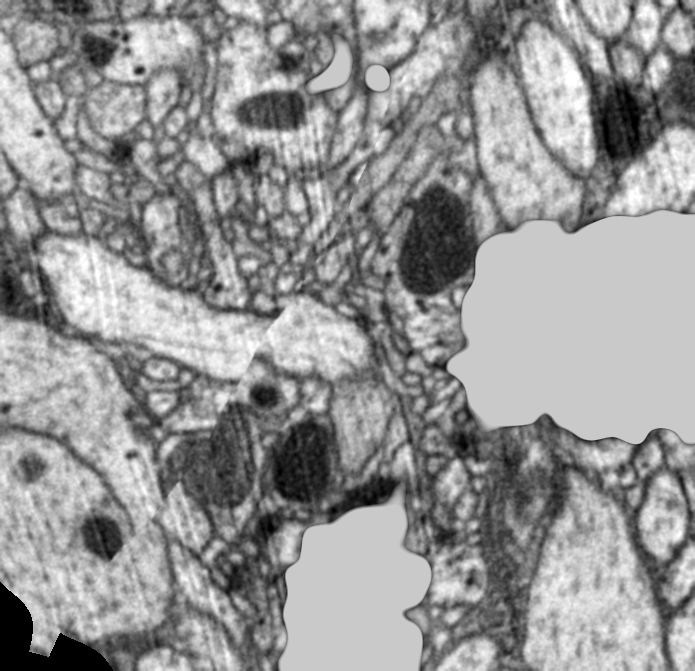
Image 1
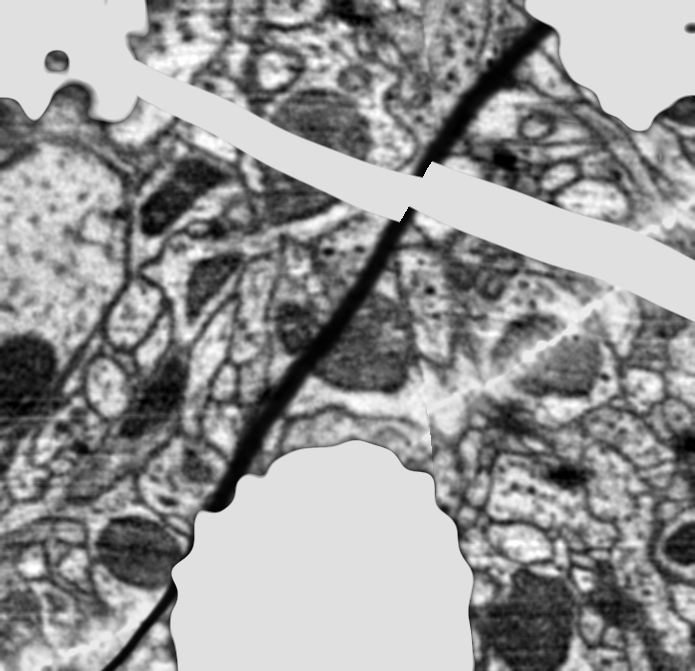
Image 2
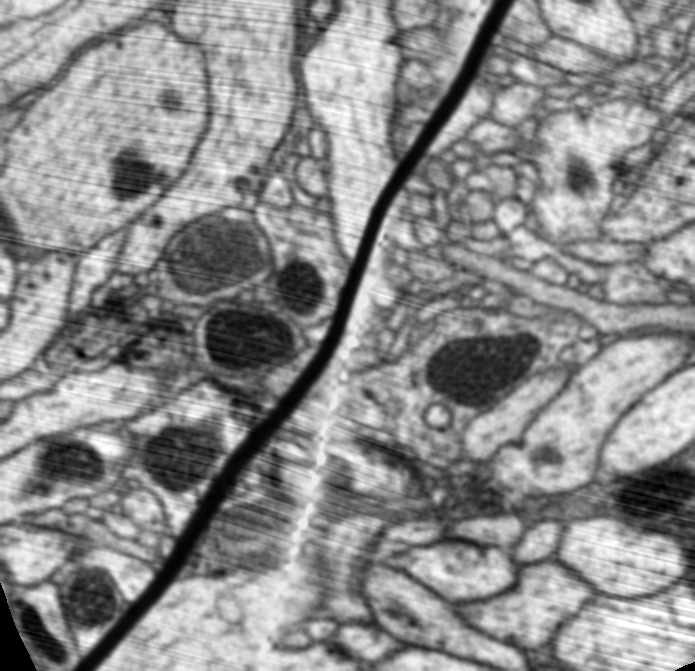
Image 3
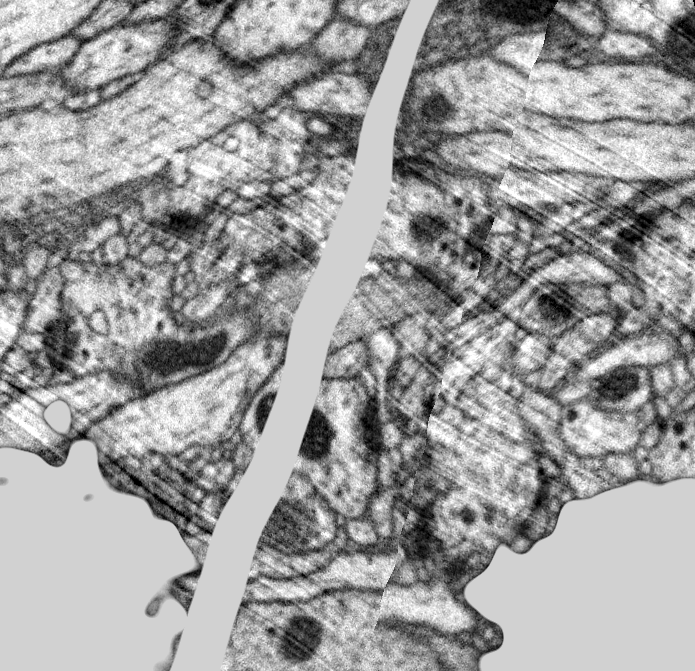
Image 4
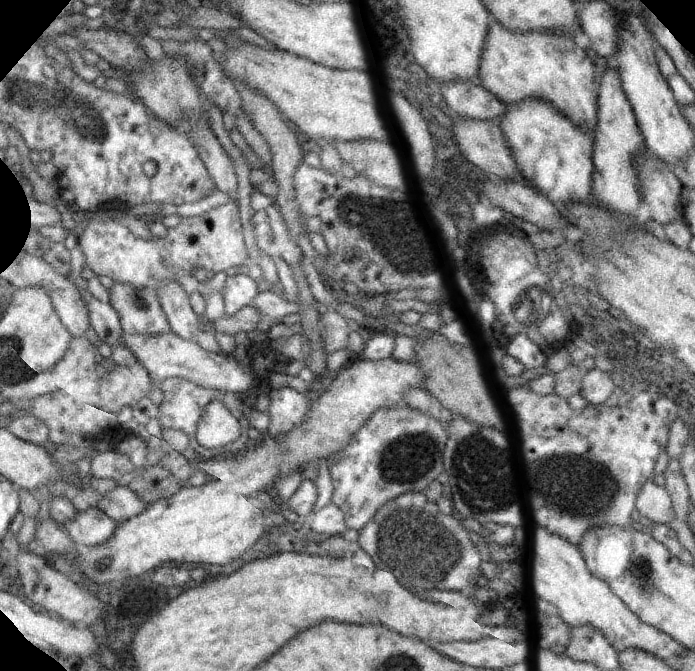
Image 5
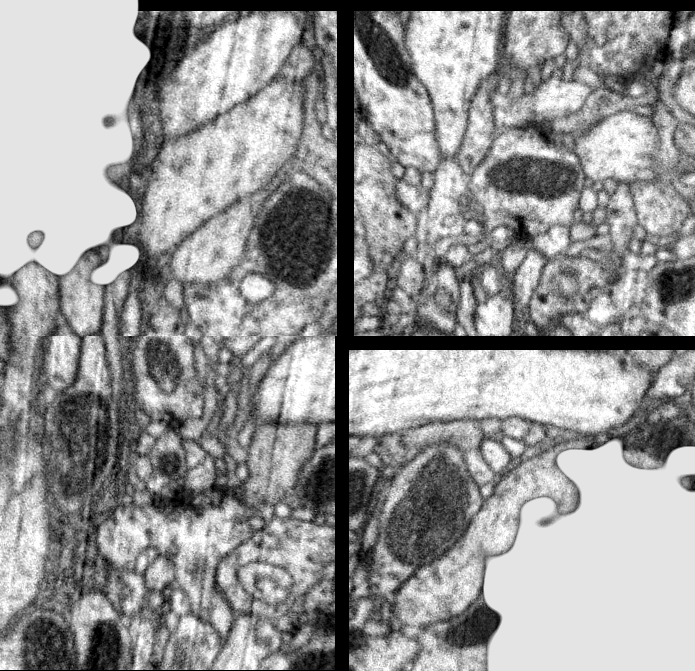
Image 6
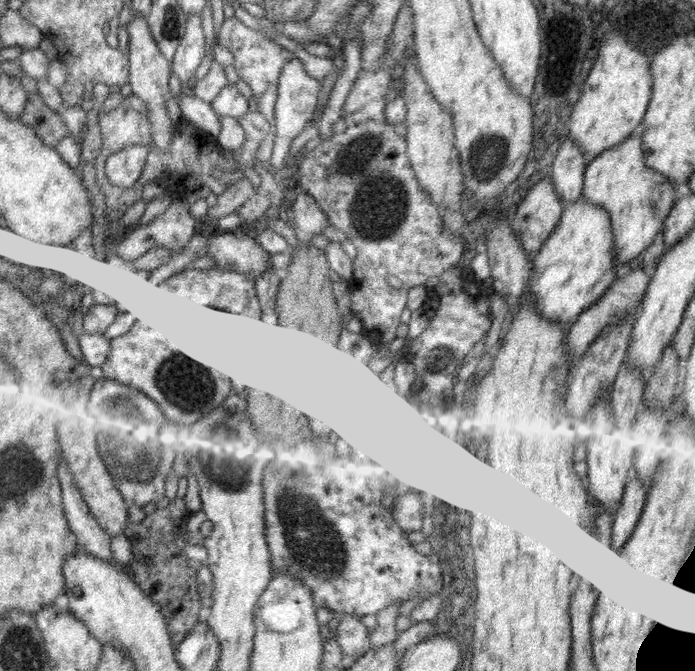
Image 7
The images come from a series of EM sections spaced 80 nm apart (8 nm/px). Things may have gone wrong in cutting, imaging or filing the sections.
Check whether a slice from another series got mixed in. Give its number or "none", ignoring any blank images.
2

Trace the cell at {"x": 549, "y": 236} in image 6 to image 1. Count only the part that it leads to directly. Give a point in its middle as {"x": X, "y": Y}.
{"x": 204, "y": 153}

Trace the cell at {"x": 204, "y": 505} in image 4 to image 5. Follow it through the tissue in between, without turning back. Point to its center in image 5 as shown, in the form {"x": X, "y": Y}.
{"x": 412, "y": 541}

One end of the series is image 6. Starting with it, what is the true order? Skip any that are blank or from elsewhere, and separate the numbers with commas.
6, 1, 3, 5, 7, 4

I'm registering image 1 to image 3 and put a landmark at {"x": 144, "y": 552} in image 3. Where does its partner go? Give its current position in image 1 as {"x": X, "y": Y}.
{"x": 453, "y": 637}

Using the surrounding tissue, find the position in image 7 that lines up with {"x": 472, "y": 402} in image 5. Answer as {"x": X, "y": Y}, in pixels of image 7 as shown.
{"x": 261, "y": 405}

